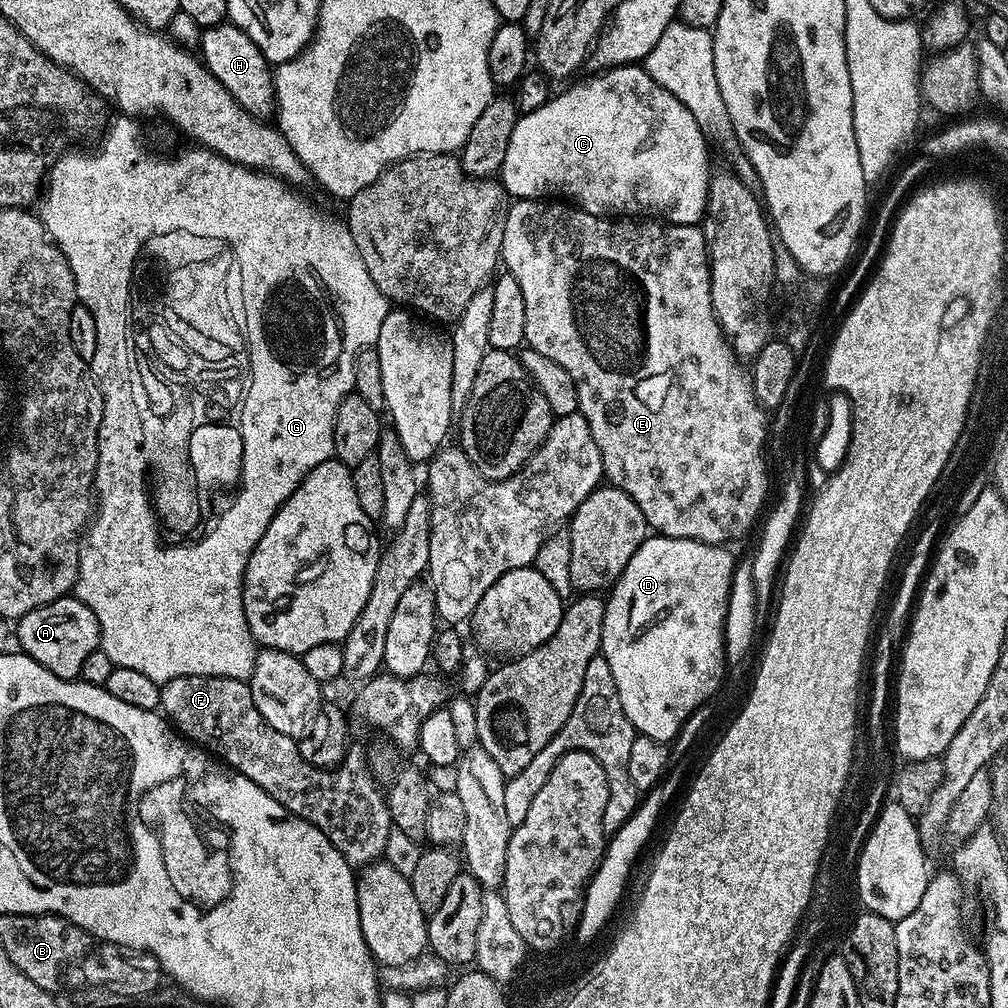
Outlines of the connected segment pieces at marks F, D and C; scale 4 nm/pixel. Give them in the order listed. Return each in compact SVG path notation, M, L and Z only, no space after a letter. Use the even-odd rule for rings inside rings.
M217 676L174 678L161 687L159 711L185 740L207 750L213 757L223 761L227 767L250 778L254 786L262 786L262 790L266 790L266 794L270 794L274 802L286 806L286 810L290 810L298 818L318 826L318 830L322 830L322 834L330 838L330 842L353 869L359 870L366 864L377 863L383 857L386 838L392 836L392 819L387 795L382 791L363 747L361 749L356 746L349 747L344 763L339 768L329 770L310 766L310 762L302 758L299 743L286 734L278 734L278 730L274 730L274 726L270 726L270 722L266 722L266 718L258 714L258 706L254 706L254 698L247 683L234 678Z
M659 534L649 535L648 539L642 542L642 546L638 546L634 558L630 558L630 562L626 562L626 570L616 579L615 584L607 593L600 651L610 666L610 674L614 674L614 686L618 686L618 698L622 701L622 710L641 736L654 738L663 744L674 741L683 730L684 723L699 707L713 699L711 696L719 690L720 683L724 680L724 668L726 669L724 623L727 620L727 606L734 569L734 559L732 560L728 551L727 547L719 544L707 544L701 540L687 540Z
M623 64L621 68L606 68L603 69L599 74L592 74L596 76L588 76L585 80L577 79L576 85L573 88L568 88L565 92L560 92L549 98L544 105L539 106L538 109L534 110L532 113L526 113L521 115L516 121L514 126L514 134L510 134L510 146L506 146L506 162L502 162L500 171L498 173L498 179L501 184L504 185L505 193L509 197L515 198L516 200L538 200L541 198L563 198L565 201L571 202L575 207L586 210L590 214L595 216L606 216L609 218L620 218L627 214L632 218L643 217L643 212L645 212L645 217L655 218L657 221L666 224L695 224L699 225L704 219L704 211L706 210L706 202L708 201L708 181L710 179L710 167L708 168L708 144L709 141L704 135L704 131L698 126L698 122L694 118L694 114L690 114L690 110L686 110L686 106L682 106L682 102L678 102L678 98L674 98L674 94L670 94L670 90L666 90L662 86L658 86L658 82L654 82L654 78L650 78L650 74L642 66L637 66L635 64Z

